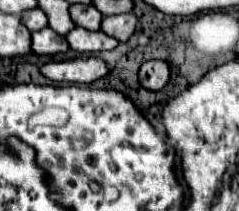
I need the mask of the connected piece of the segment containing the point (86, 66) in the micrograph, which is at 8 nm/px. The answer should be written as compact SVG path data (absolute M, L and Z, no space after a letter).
M75 58L63 62L47 62L41 66L41 72L55 82L71 82L71 84L91 84L109 74L107 62L101 58Z

